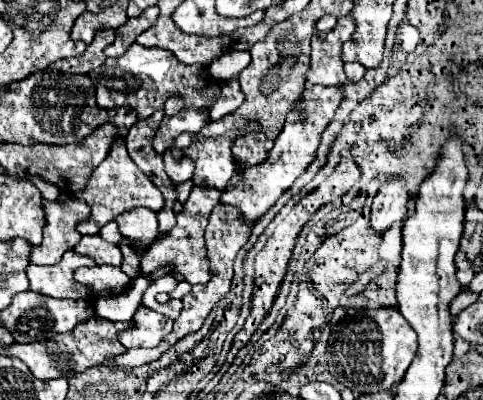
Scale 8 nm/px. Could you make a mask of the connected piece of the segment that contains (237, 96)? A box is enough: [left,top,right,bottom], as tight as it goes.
[210,78,244,121]

